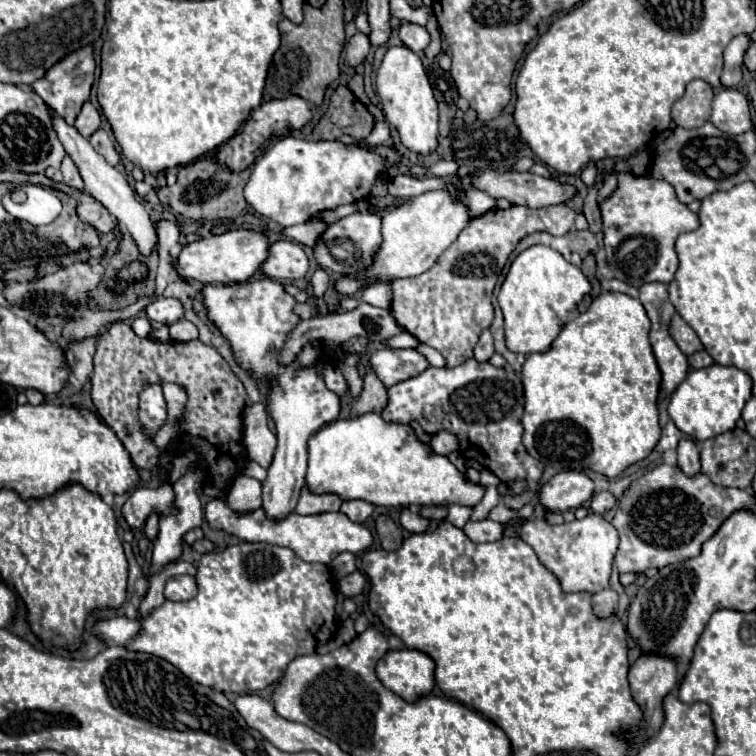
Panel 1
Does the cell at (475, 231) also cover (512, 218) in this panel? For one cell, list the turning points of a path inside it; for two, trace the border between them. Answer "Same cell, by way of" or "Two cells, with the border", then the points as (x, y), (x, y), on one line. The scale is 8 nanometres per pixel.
Same cell, by way of (477, 239)

